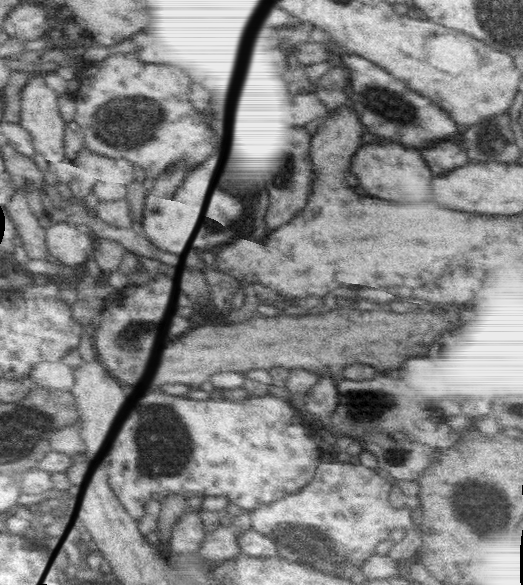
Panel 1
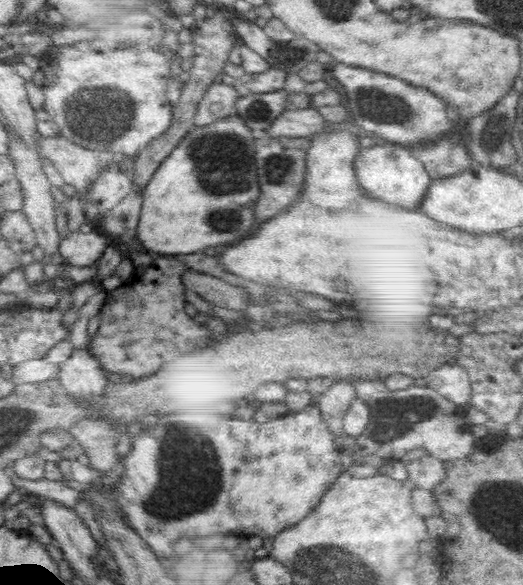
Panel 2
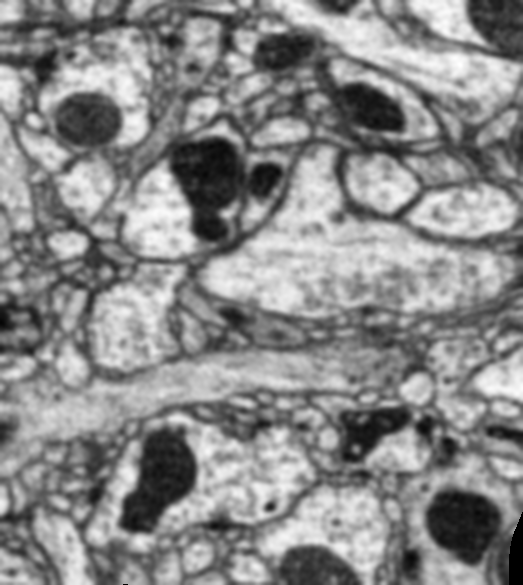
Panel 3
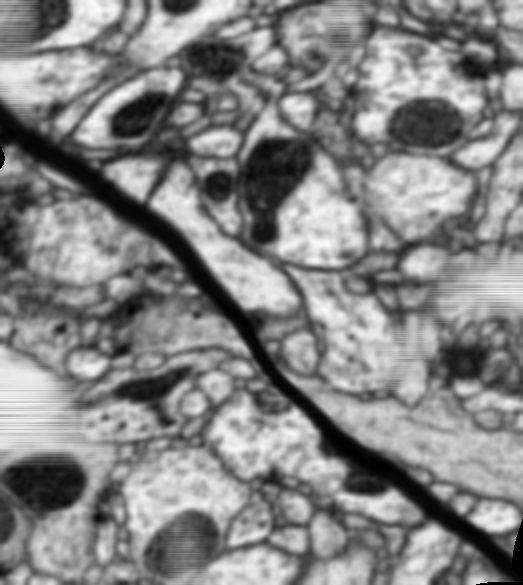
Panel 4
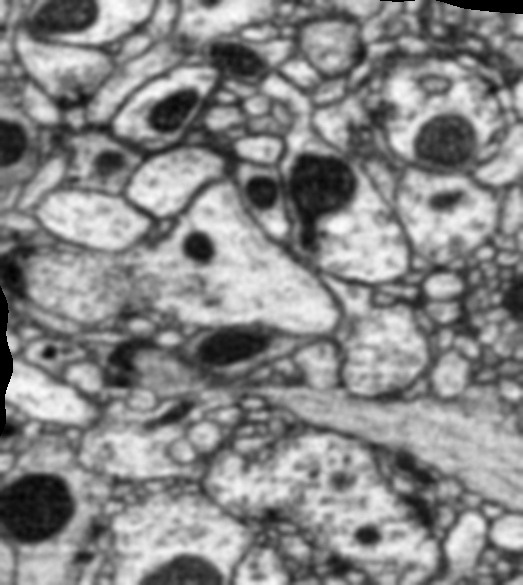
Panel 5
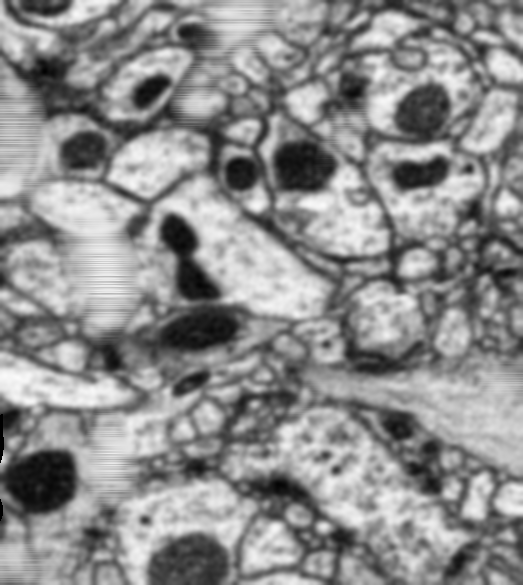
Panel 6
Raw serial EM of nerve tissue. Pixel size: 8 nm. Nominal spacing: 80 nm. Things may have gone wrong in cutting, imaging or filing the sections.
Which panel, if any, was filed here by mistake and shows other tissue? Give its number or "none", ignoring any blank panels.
none

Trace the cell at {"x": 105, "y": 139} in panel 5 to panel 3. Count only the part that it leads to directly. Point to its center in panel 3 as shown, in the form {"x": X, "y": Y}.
{"x": 440, "y": 169}

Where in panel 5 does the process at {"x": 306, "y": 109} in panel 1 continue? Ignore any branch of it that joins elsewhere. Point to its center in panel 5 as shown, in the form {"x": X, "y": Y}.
{"x": 261, "y": 150}

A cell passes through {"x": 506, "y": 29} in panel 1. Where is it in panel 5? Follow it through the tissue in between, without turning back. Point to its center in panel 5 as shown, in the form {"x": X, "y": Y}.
{"x": 97, "y": 9}

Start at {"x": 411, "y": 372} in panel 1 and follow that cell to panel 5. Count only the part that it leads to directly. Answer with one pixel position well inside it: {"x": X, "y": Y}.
{"x": 86, "y": 375}

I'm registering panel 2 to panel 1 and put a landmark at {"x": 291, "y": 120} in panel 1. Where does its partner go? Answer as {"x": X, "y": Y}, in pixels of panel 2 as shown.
{"x": 293, "y": 129}

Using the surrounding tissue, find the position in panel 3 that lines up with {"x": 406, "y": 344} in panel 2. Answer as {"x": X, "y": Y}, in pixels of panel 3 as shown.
{"x": 377, "y": 359}

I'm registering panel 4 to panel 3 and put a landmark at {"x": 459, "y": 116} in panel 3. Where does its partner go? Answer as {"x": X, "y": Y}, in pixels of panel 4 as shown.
{"x": 53, "y": 122}

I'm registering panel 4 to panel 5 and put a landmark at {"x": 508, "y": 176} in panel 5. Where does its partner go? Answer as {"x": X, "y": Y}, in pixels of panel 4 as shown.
{"x": 500, "y": 152}

